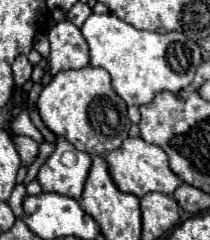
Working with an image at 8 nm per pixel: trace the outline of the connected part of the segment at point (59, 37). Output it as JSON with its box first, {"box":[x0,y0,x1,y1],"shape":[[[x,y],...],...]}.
{"box":[50,21,90,75],"shape":[[[60,21],[50,29],[50,75],[66,69],[82,69],[90,63],[88,43],[70,21]]]}

